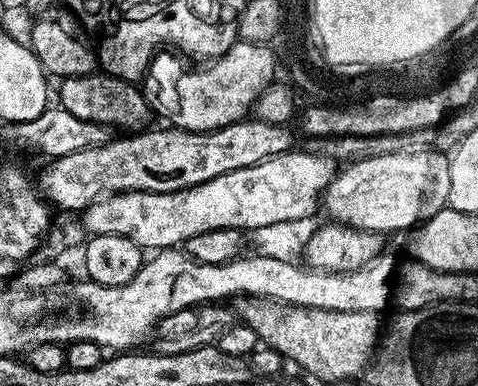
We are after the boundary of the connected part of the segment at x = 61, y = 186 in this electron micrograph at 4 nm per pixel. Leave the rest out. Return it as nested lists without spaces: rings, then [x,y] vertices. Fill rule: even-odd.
[[[248,117],[233,125],[225,125],[219,131],[185,131],[181,127],[170,125],[163,125],[160,131],[143,129],[138,133],[124,134],[127,135],[124,139],[111,137],[107,143],[97,144],[96,147],[83,148],[67,156],[52,158],[47,163],[48,167],[40,173],[39,177],[37,175],[37,187],[42,198],[52,208],[72,213],[82,213],[97,200],[108,195],[119,195],[123,191],[173,193],[196,187],[205,181],[213,181],[213,177],[221,177],[237,169],[249,169],[261,161],[284,155],[286,151],[296,146],[290,129],[290,126],[270,124],[269,121],[256,117]]]

